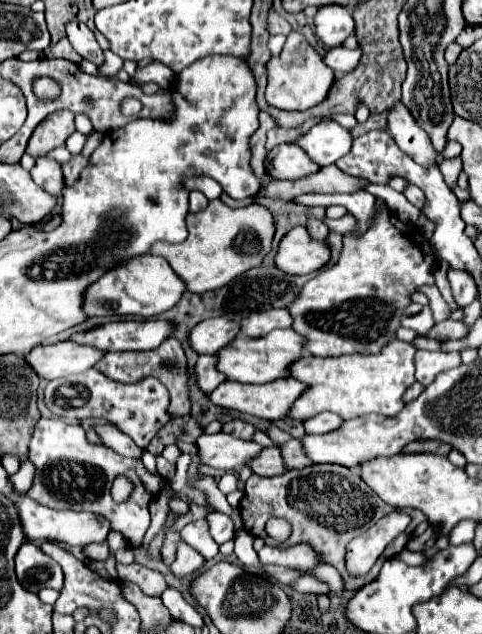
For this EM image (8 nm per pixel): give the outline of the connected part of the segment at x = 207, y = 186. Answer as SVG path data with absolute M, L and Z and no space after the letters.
M203 176L203 178L191 178L191 180L183 182L183 188L185 188L185 190L193 190L193 188L195 188L195 190L201 190L209 200L219 198L221 192L223 192L221 184L215 182L213 178L207 178L207 176Z

